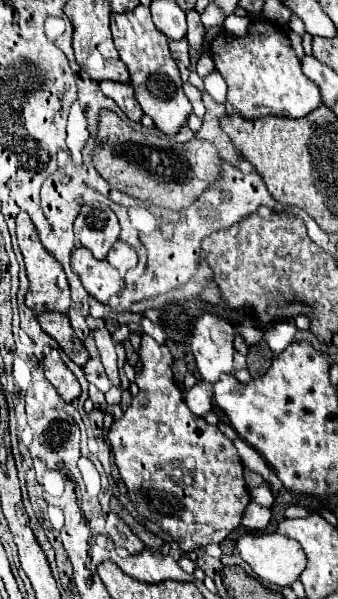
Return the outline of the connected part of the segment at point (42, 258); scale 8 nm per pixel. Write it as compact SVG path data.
M21 211L17 215L17 241L19 241L19 249L23 253L23 261L25 261L25 269L27 269L27 277L29 277L29 291L25 295L25 305L35 315L39 315L43 311L67 313L67 309L71 305L71 295L69 295L69 285L67 285L63 267L57 259L53 259L53 255L49 255L49 251L45 251L33 221L25 211Z

